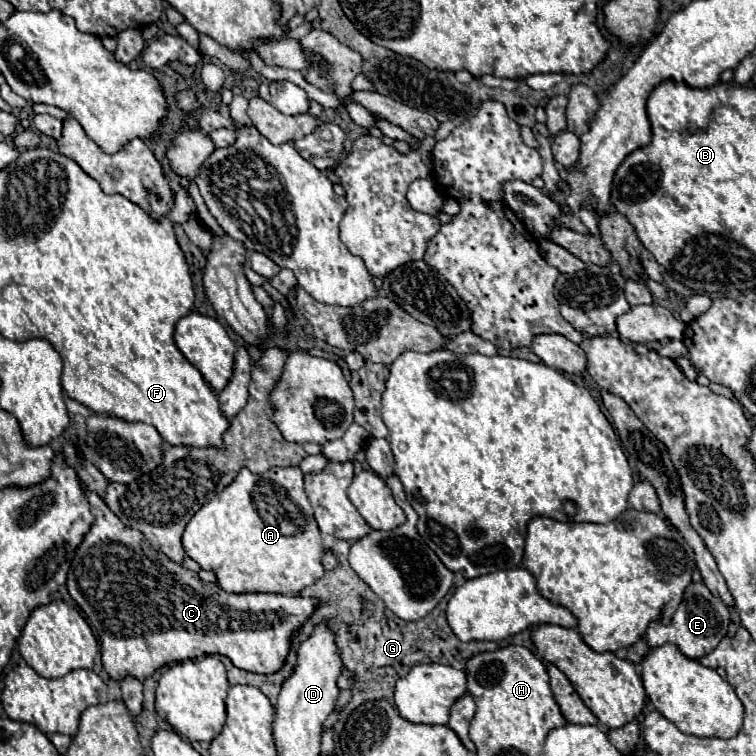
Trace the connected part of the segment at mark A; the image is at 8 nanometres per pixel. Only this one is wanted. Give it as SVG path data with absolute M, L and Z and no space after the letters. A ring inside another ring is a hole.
M243 468L237 478L213 500L209 500L187 524L183 534L183 546L203 570L211 570L217 576L217 584L225 592L275 592L275 594L297 594L311 586L325 574L321 566L323 544L313 508L303 490L303 472L295 468L269 468L263 474L253 474Z

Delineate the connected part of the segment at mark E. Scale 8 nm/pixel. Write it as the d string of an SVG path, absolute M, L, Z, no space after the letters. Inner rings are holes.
M691 582L685 588L681 604L675 608L671 622L667 626L663 626L661 620L655 620L649 624L647 642L651 648L663 646L667 642L677 644L685 656L699 660L701 656L705 656L707 652L711 652L719 644L719 640L727 634L727 628L729 628L729 610L723 604L723 600L713 596L709 592L709 588L705 586L705 582Z

